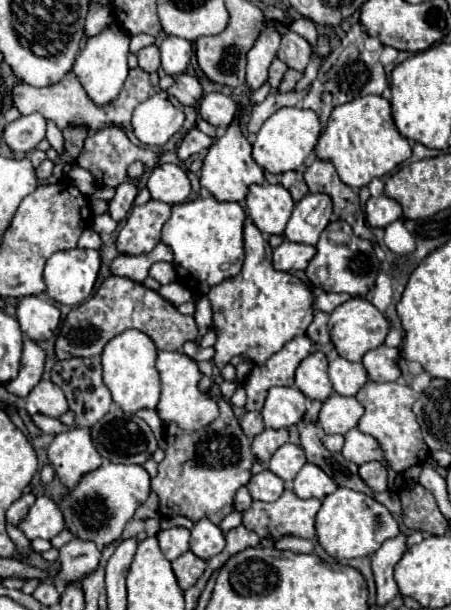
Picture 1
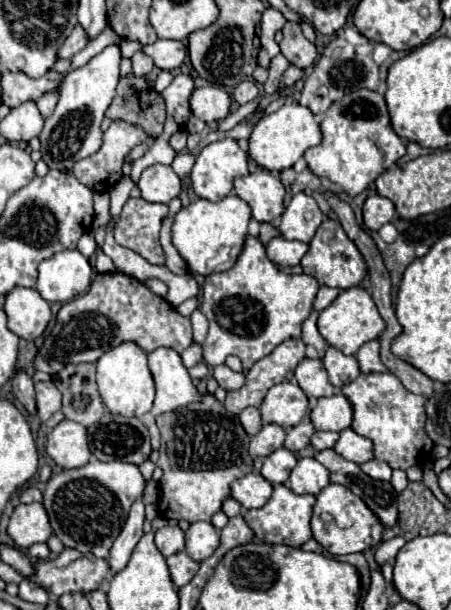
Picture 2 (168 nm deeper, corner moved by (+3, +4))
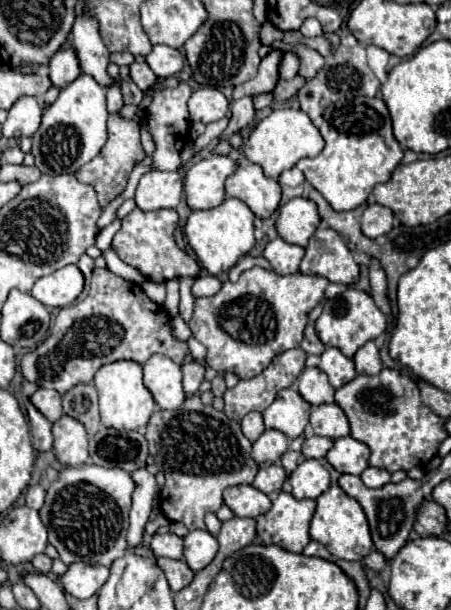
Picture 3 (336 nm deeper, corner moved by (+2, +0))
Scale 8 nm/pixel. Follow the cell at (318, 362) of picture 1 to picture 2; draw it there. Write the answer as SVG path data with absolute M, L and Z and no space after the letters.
M304 358L296 366L294 378L298 380L298 386L308 398L322 398L334 394L334 386L328 382L328 374L320 358Z

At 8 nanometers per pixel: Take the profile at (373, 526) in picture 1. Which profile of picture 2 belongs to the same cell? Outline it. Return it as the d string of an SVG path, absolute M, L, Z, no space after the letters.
M328 484L316 498L314 514L312 514L312 534L318 544L322 544L330 554L352 554L374 548L382 542L384 524L380 518L348 488L342 484Z

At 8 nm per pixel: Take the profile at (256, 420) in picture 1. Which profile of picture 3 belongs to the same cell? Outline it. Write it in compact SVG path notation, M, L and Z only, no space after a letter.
M249 412L249 414L241 420L241 430L243 430L243 434L245 434L251 442L255 442L255 440L263 434L263 430L265 430L265 426L263 426L263 416L261 416L259 412Z

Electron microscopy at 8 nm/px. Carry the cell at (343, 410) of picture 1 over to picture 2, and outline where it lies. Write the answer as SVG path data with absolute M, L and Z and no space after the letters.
M336 392L334 396L320 398L310 418L316 430L342 432L352 424L352 404L344 394Z

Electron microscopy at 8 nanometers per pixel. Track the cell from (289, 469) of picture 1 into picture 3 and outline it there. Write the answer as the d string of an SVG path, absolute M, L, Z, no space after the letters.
M271 464L267 468L259 468L255 480L253 480L253 488L261 490L263 494L271 494L271 492L279 492L283 482L285 482L287 474L283 470L281 464Z

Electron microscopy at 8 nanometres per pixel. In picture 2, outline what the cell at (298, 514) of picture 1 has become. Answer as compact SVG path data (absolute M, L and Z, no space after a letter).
M280 484L274 488L272 498L256 510L246 510L242 516L246 524L254 530L256 538L266 544L286 544L286 546L302 546L306 540L312 538L310 532L310 518L312 518L312 508L314 508L316 498L310 494L298 496L294 494L288 486Z

